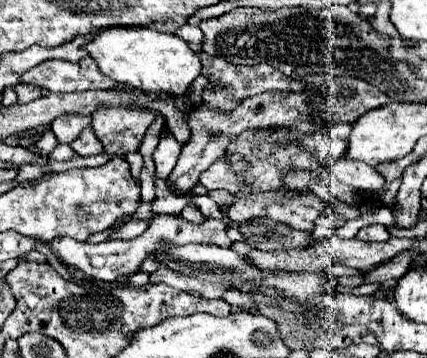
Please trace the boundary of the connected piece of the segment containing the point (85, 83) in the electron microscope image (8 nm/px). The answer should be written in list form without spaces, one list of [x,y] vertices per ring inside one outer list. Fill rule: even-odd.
[[[92,57],[82,59],[80,63],[70,61],[46,61],[38,67],[32,67],[22,83],[34,83],[38,87],[46,87],[54,93],[70,93],[70,91],[86,91],[86,89],[114,89],[120,83],[104,75],[98,63]]]

